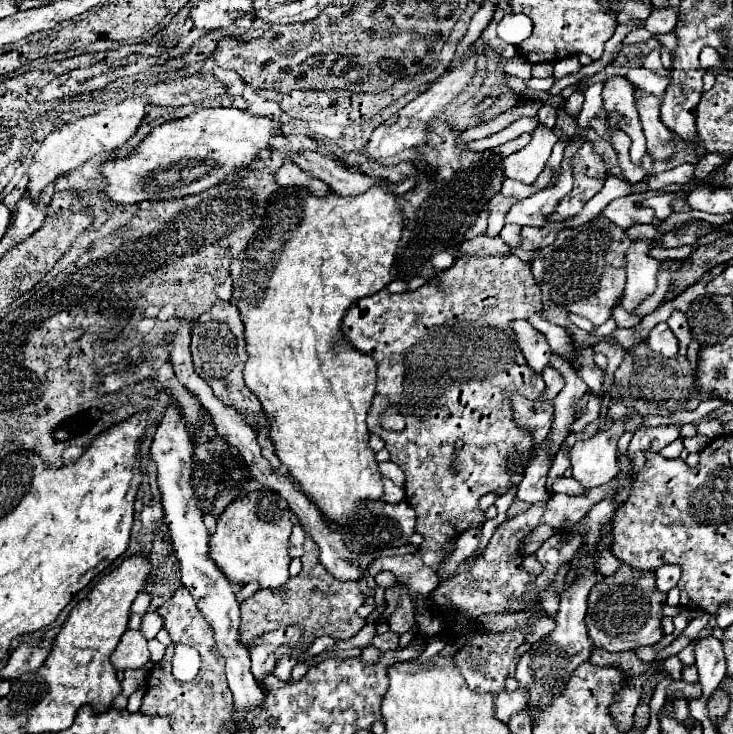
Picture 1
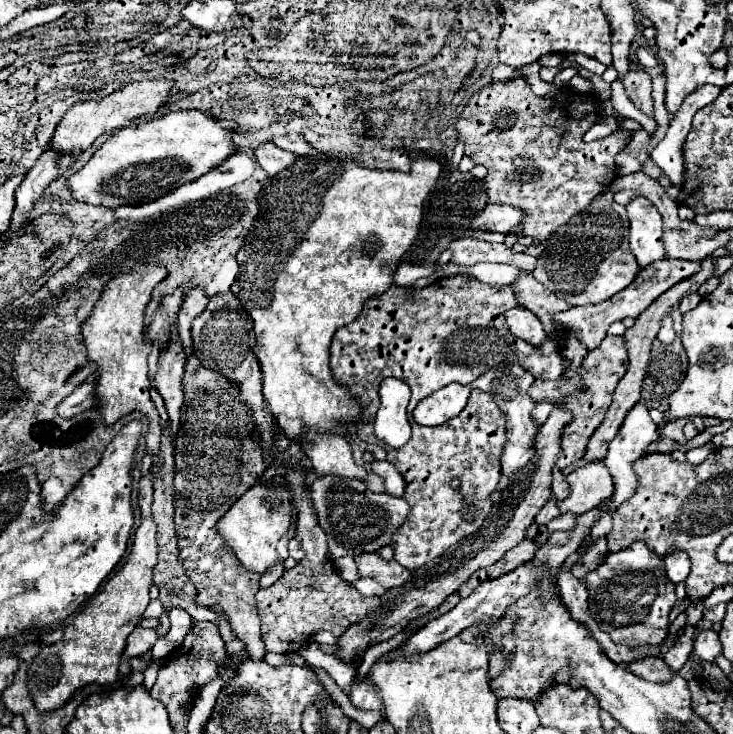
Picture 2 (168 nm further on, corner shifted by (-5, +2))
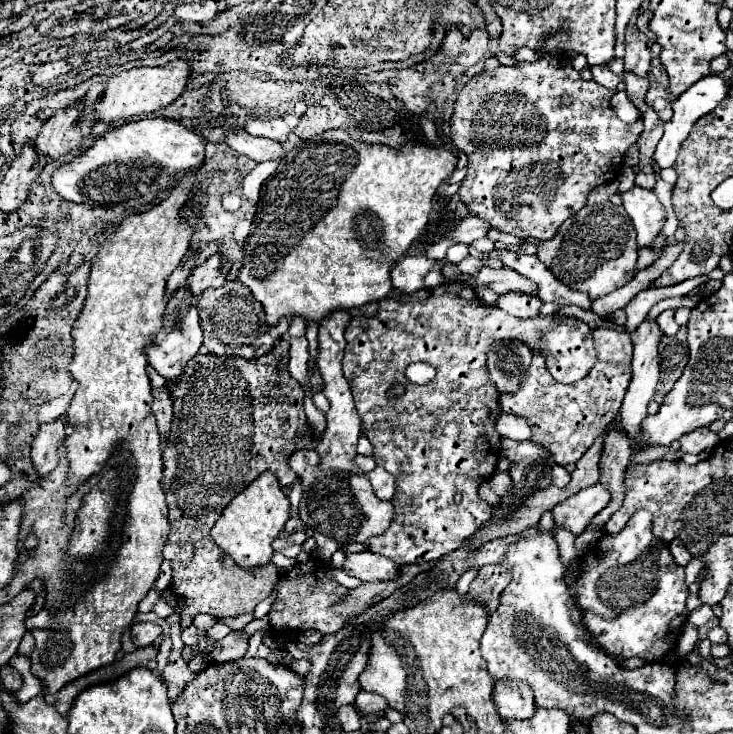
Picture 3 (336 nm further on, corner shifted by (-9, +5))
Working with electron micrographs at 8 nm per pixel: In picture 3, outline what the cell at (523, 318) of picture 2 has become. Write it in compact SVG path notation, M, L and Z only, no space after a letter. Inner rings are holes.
M507 292L507 294L501 294L495 304L501 310L505 310L507 314L517 316L517 318L537 316L539 314L539 308L541 308L541 304L537 304L537 298L535 296L527 296L523 292Z

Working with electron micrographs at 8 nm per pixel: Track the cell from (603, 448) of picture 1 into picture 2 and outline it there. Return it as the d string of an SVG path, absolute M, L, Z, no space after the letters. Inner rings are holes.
M605 461L585 463L583 467L577 467L573 473L567 475L567 483L571 487L571 495L559 501L561 513L569 511L575 515L581 515L585 511L591 511L615 491L615 485L613 485L611 473L605 467Z

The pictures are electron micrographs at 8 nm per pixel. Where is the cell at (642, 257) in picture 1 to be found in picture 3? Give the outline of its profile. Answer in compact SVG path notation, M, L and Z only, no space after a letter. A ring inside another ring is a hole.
M633 186L631 190L623 192L621 198L623 208L635 226L637 244L641 248L649 246L665 224L665 208L661 206L653 190L645 190L639 186Z

